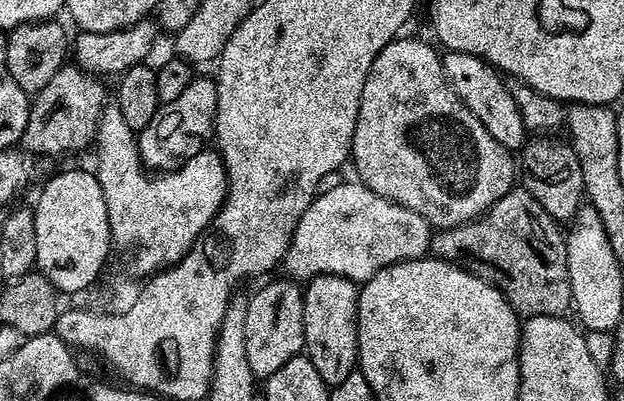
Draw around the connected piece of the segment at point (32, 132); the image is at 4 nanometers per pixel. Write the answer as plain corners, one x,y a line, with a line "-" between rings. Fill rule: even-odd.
63,66
32,97
29,106
29,117
25,133
20,138
19,144
24,151
44,156
65,156
68,152
77,152
80,148
89,145
97,135
97,122
101,111
105,108
107,97
105,88
100,79
89,72
76,66

